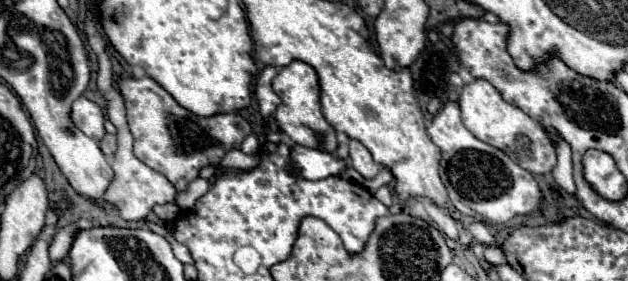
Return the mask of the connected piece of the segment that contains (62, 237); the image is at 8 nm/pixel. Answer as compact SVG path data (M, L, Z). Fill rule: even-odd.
M80 219L80 221L74 221L74 223L62 227L54 237L54 245L50 245L50 259L52 261L62 261L68 255L76 233L80 229L90 229L90 227L92 227L92 223L88 223L86 219Z

